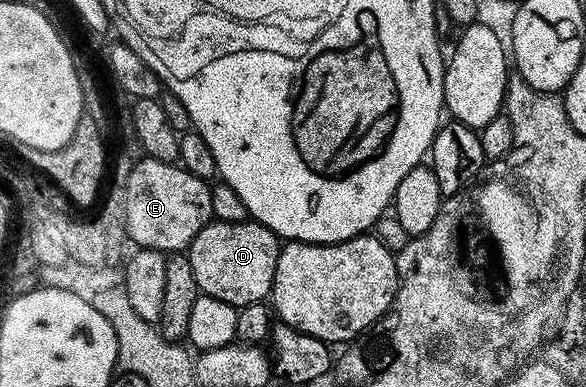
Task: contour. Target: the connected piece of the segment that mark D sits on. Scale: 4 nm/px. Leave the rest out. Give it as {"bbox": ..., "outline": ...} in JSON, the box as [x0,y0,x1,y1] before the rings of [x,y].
{"bbox":[186,220,280,308],"outline":[[[212,220],[205,228],[201,228],[201,232],[197,232],[197,236],[186,251],[186,256],[189,264],[193,264],[193,276],[202,293],[213,296],[217,300],[225,300],[225,304],[230,306],[242,308],[262,303],[270,295],[280,249],[279,235],[274,234],[267,226],[262,226],[260,222],[254,220],[245,222]]]}

